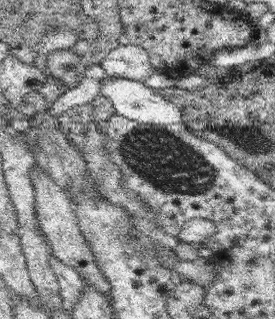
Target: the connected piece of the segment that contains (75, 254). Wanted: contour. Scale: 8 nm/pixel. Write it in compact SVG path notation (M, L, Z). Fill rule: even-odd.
M35 166L30 171L30 180L34 184L36 219L38 220L41 233L47 239L47 243L50 243L50 249L52 249L54 257L57 257L64 265L70 265L70 267L76 269L87 283L98 287L100 293L110 295L111 285L104 277L104 274L102 274L102 270L98 268L98 264L94 260L94 254L79 230L76 213L67 192L63 191L63 188L41 167Z

